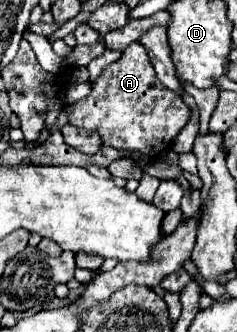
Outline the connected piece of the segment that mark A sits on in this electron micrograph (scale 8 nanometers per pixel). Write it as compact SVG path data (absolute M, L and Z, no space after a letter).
M138 41L128 45L128 49L122 51L122 57L108 65L90 85L92 91L88 97L62 107L70 125L96 131L104 145L122 153L140 153L142 159L162 157L192 115L192 109L180 99L180 95L162 87L156 79L148 53Z

